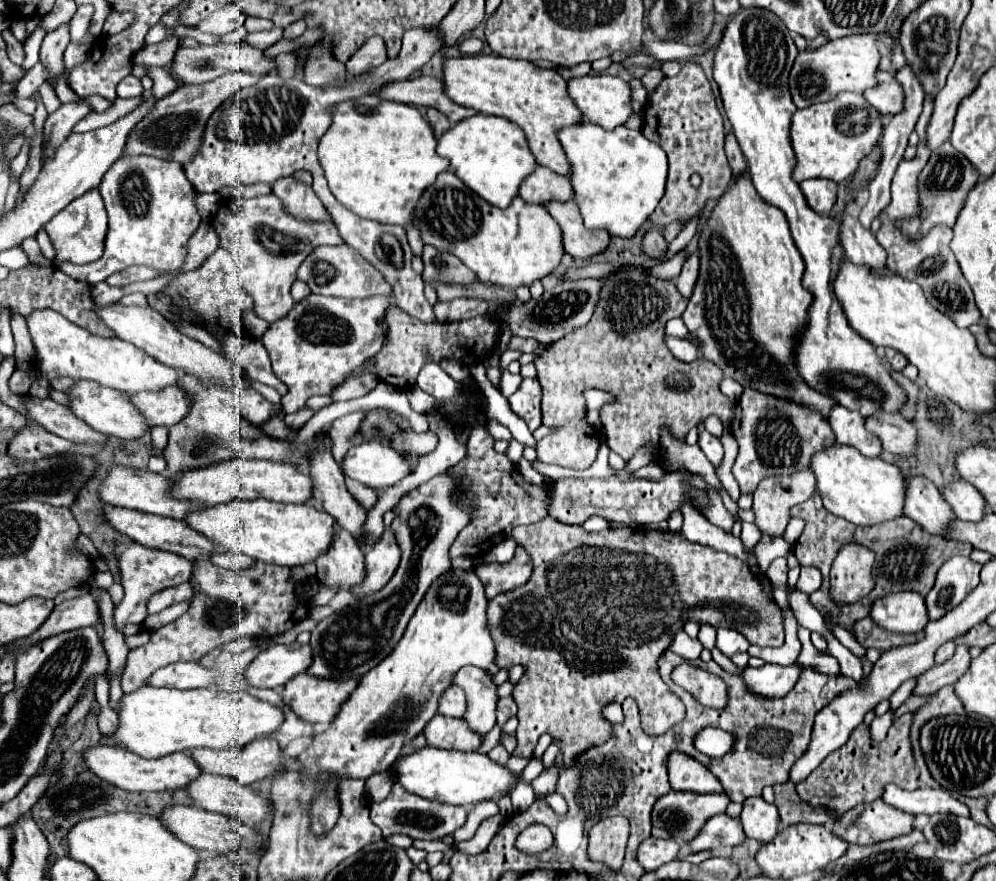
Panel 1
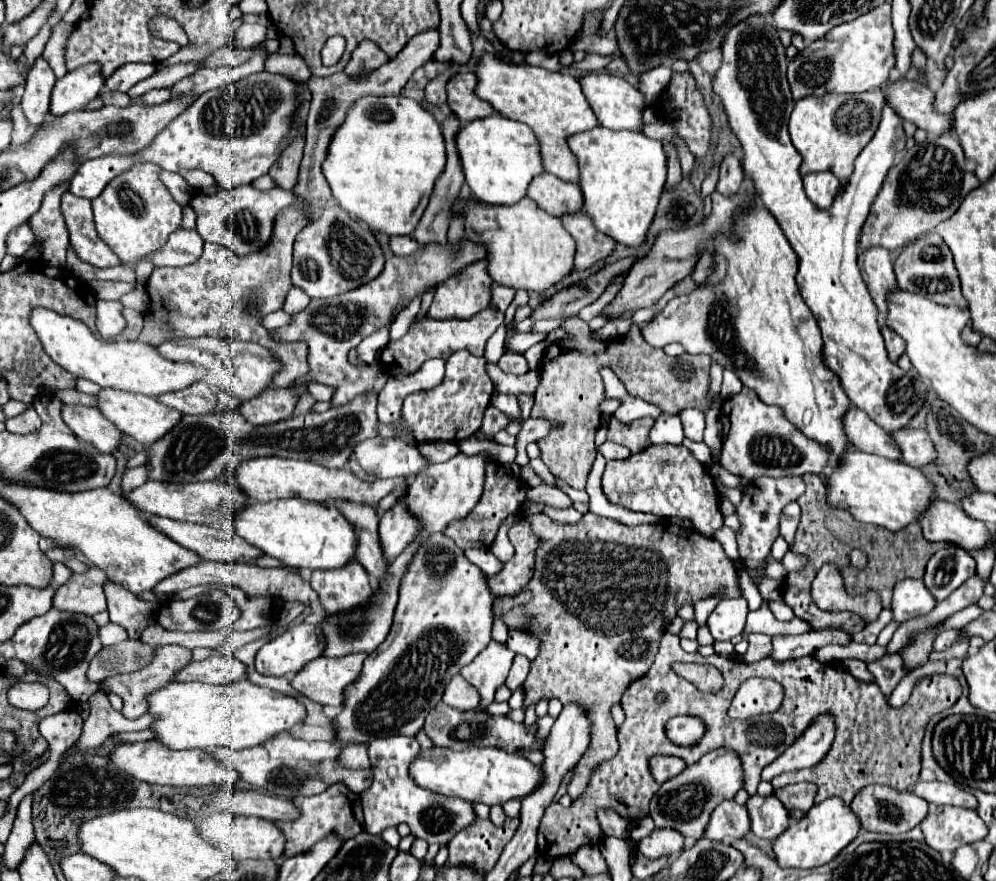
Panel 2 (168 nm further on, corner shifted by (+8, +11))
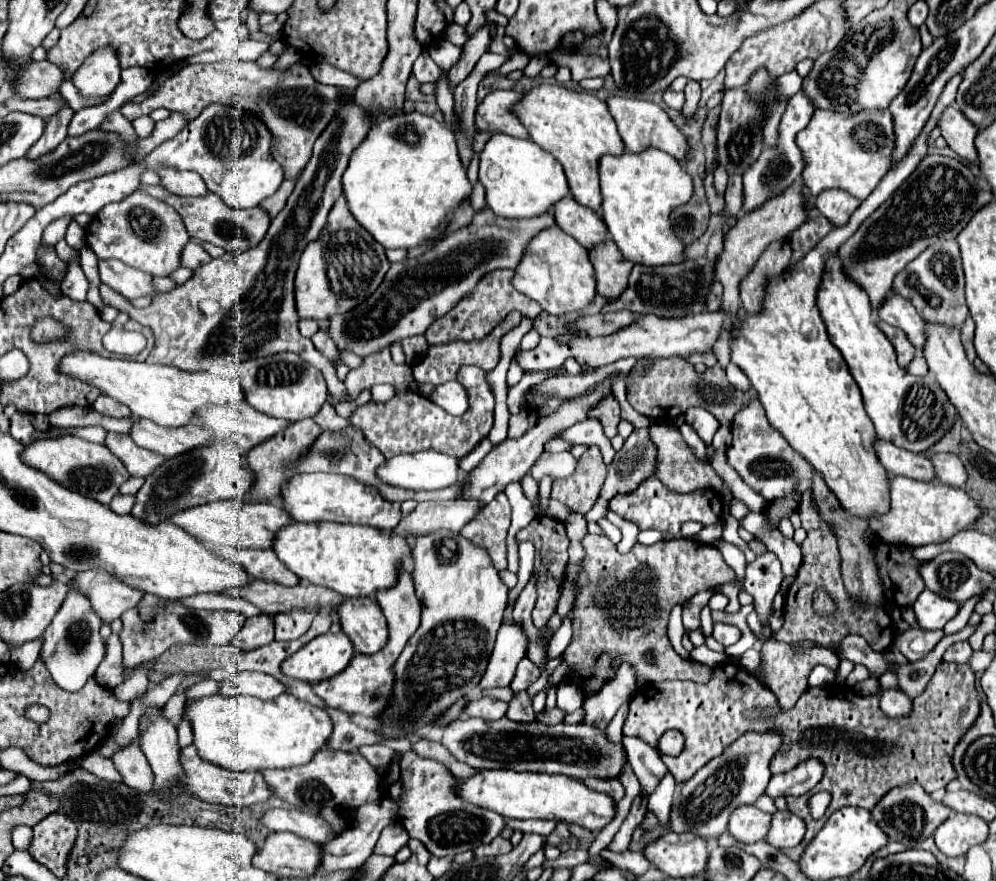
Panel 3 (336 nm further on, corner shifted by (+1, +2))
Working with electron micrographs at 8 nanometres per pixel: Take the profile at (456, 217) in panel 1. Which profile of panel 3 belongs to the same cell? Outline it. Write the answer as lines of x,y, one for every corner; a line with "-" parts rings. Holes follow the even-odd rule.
556,225
536,233
530,239
524,251
524,257
516,267
512,285
520,293
538,301
540,307
548,311
550,315
564,315
564,313
580,311
592,301
596,293
594,269
588,259
588,251

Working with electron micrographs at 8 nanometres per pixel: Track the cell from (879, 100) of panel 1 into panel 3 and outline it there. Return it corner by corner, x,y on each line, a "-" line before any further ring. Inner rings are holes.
954,105
946,107
940,121
938,129
942,131
942,137
946,139
948,147
966,161
976,159
976,147
974,147
974,137
976,137
976,127
962,115
962,111

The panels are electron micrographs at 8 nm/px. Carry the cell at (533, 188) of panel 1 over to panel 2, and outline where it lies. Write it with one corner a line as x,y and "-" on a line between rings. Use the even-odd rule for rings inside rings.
549,172
537,176
531,182
527,196
551,216
567,216
583,210
583,196
579,184
563,182

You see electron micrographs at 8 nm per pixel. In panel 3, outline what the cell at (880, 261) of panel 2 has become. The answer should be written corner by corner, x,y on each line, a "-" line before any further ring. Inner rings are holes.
890,291
888,297
880,303
876,313
878,313
880,321
902,329
908,335
910,343
916,347
916,351
920,351
922,341
924,341
922,317
918,315
918,311
914,309
914,305
908,299
900,297
896,291

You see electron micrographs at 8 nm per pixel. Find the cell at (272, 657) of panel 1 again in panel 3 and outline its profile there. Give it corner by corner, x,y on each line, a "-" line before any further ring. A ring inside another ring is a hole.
324,633
314,637
306,647
290,655
282,661
282,673
300,681
318,683
322,679
330,679
338,675
352,659
354,645
346,635
340,633

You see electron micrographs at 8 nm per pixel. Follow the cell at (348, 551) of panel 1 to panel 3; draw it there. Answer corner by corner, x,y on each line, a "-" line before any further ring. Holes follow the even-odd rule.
346,597
336,607
336,613
340,617
342,631
350,637
350,641
354,643
354,649
358,653
376,653
386,645
386,639
388,639
386,619
384,619
382,609
376,603
376,599
372,599
372,597

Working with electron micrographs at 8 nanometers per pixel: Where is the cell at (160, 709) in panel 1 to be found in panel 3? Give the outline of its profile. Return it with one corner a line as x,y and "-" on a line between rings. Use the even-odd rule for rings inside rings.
288,693
268,701
258,697
200,697
186,703
184,717
192,725
198,755
232,771
260,771
308,763
332,733
332,721
326,711

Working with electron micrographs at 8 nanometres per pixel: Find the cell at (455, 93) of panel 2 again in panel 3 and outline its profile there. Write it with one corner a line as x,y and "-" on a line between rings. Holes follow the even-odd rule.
490,91
476,109
476,127
480,131
506,133
514,137
528,137
526,129
510,113
510,107
522,95
516,91

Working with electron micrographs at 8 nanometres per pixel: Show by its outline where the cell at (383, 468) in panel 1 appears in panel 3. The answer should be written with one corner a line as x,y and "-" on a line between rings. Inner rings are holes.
436,451
396,455
376,469
376,477
386,485
412,491
442,489
458,481
458,459

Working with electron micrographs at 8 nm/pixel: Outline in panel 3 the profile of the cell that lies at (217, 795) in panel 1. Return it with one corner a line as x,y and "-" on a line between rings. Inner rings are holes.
268,809
260,819
270,831
290,831
298,837
326,843
334,835
330,835
330,827
318,815
302,813
296,809

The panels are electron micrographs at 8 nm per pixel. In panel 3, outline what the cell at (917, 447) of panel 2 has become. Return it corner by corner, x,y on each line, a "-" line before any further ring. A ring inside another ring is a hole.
936,453
932,455
932,465
936,471
936,481
952,487
964,487
966,473
962,467
962,461
954,453

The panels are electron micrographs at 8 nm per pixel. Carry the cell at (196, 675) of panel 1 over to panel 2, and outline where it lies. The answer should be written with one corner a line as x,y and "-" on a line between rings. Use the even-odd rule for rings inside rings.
213,654
203,662
189,662
185,668
177,670
175,680
205,682
205,684
231,684
247,678
247,668
233,656

